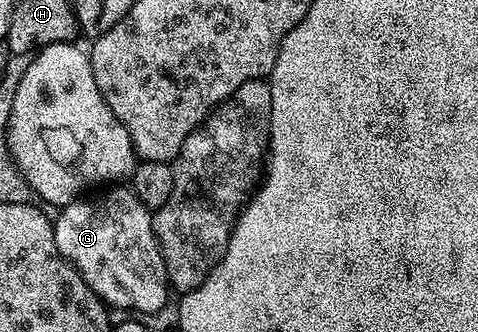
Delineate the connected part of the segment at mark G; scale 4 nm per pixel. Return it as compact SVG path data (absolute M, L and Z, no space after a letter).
M110 188L107 194L102 194L99 198L94 198L91 202L82 202L86 200L75 200L68 206L63 206L57 211L58 218L53 219L54 235L56 236L56 248L60 248L60 252L65 258L78 269L82 279L90 285L92 292L96 292L98 297L106 303L107 307L115 308L119 306L122 310L135 310L135 315L146 316L142 314L154 314L157 310L162 310L166 306L166 290L168 291L168 279L166 277L166 265L164 264L164 256L160 252L160 244L156 240L156 232L154 231L154 220L152 212L142 203L140 196L136 196L133 189L114 190L118 188Z

